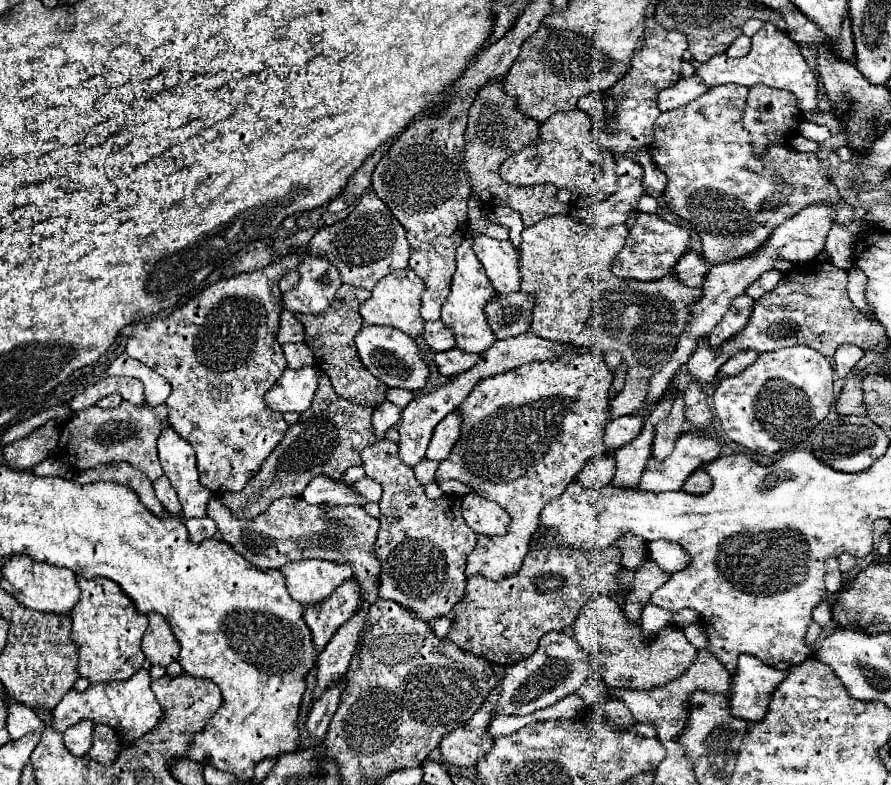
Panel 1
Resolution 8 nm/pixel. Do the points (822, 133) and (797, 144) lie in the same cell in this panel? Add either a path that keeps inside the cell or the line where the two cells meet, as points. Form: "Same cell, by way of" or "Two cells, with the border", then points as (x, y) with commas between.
Two cells, with the border (797, 134), (800, 134), (802, 137), (805, 137), (805, 139), (808, 139), (809, 141), (813, 141), (814, 143), (819, 143), (823, 145)

